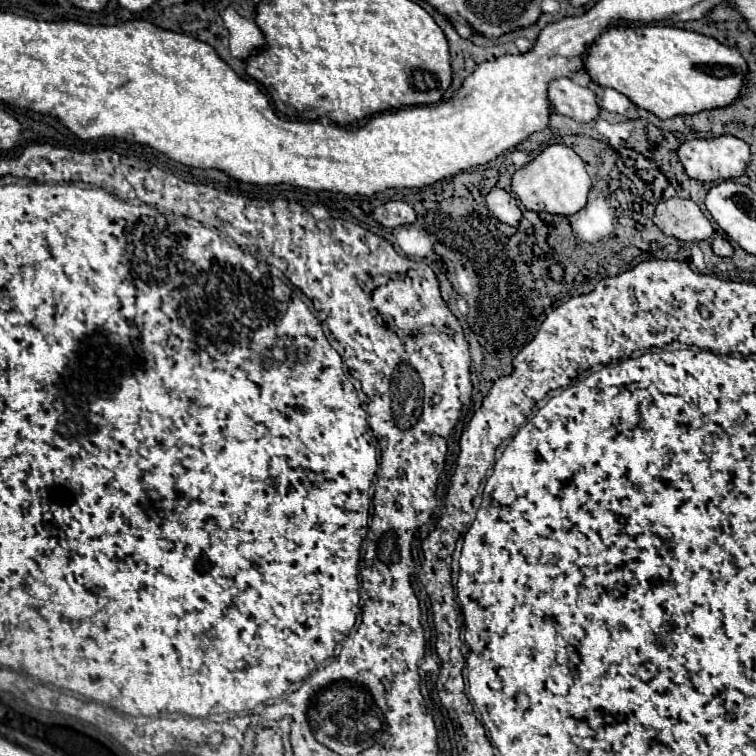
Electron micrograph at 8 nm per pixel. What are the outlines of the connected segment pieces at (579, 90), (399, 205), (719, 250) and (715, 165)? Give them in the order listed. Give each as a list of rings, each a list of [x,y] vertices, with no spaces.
[[[579,72],[568,78],[558,78],[548,86],[548,100],[554,112],[568,116],[576,122],[590,122],[598,116],[600,108],[596,94],[588,87],[591,81],[588,74]]]
[[[390,200],[390,202],[374,208],[372,216],[376,222],[380,222],[382,226],[388,226],[388,228],[398,228],[402,224],[412,224],[416,220],[414,208],[400,200]]]
[[[716,236],[716,238],[714,238],[714,242],[712,242],[712,250],[714,250],[714,254],[724,256],[724,258],[730,258],[730,256],[734,254],[732,244],[730,244],[726,238],[722,238],[722,236]]]
[[[730,134],[712,138],[712,140],[694,138],[694,140],[684,142],[678,148],[678,158],[680,158],[680,162],[682,162],[682,166],[690,178],[700,180],[700,182],[716,182],[716,180],[742,176],[748,160],[750,160],[750,146],[744,140],[730,136]]]

